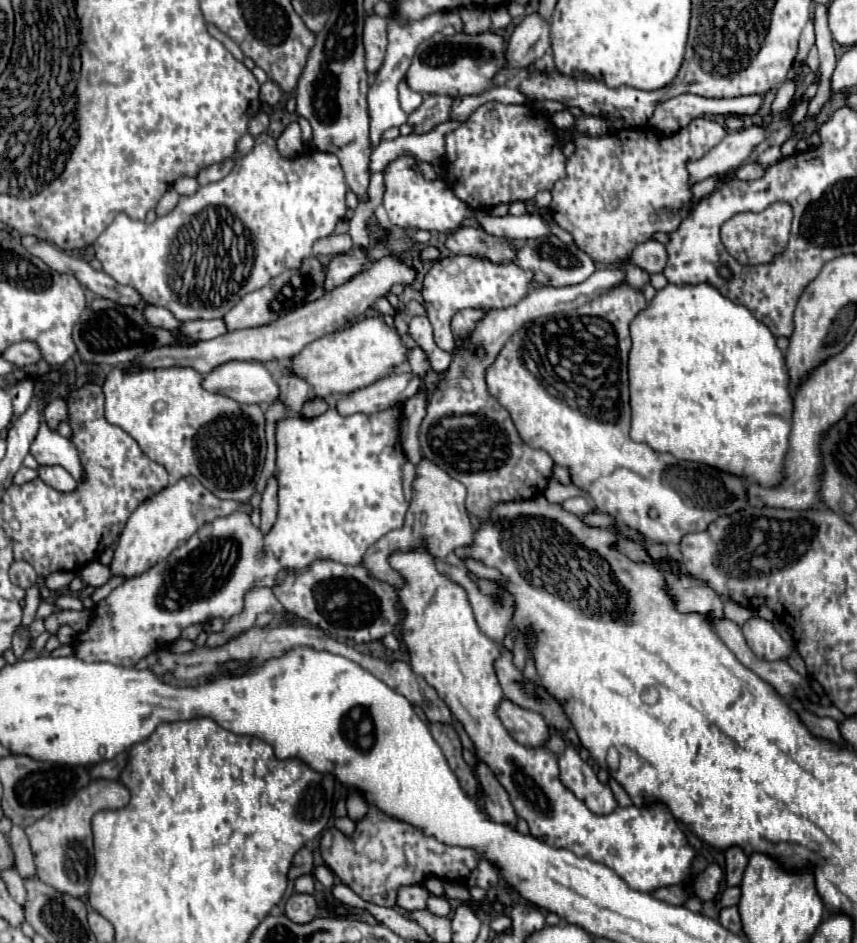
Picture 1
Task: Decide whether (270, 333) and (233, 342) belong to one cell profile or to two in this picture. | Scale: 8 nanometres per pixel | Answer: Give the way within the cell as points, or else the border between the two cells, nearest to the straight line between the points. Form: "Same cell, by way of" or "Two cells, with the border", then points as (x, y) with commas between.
Same cell, by way of (251, 333)

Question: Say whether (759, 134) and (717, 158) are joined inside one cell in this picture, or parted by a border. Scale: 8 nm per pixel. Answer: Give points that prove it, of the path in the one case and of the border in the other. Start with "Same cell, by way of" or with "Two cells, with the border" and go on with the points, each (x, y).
Same cell, by way of (741, 151)

